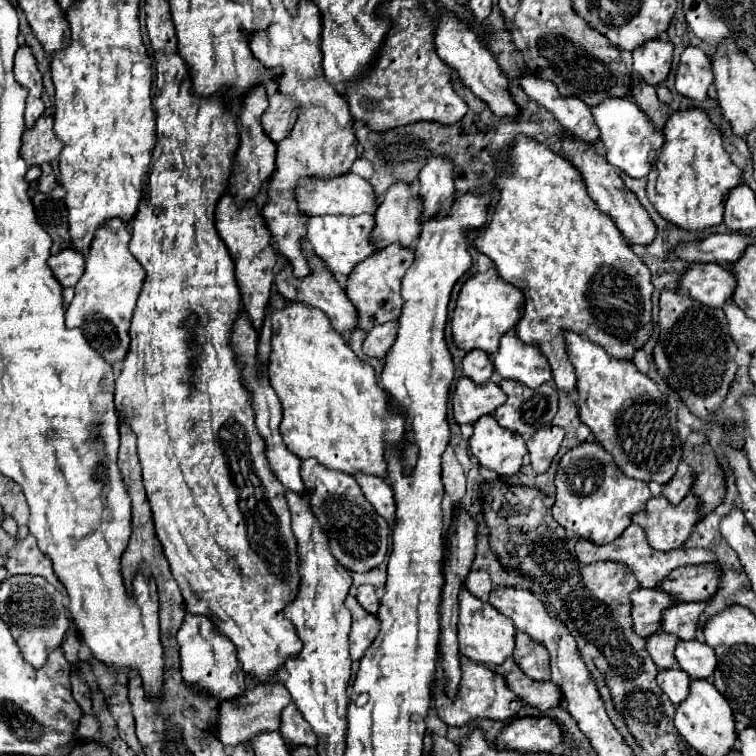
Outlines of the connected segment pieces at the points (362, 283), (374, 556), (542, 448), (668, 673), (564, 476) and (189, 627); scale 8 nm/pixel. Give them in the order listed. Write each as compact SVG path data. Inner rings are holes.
M390 244L360 264L350 272L346 280L346 294L350 302L358 310L358 328L364 332L370 332L378 324L386 324L392 320L398 320L400 308L402 308L402 298L400 298L400 284L406 274L406 270L412 266L414 254L408 248L402 248L398 244Z
M316 460L302 462L302 480L304 486L308 488L312 514L318 518L320 526L324 528L330 540L332 556L346 570L352 572L368 572L380 566L388 552L392 532L390 524L394 524L394 510L396 510L394 494L388 482L378 476L364 476L364 472L352 478L344 472L324 468Z
M548 426L528 438L526 446L530 456L530 466L534 468L534 472L540 474L550 468L554 456L558 454L562 438L564 438L564 430L558 426Z
M668 668L668 670L660 670L656 676L660 688L668 694L668 698L674 704L680 704L686 696L688 696L688 684L690 684L690 676L684 670L678 668Z
M586 440L568 450L558 464L556 502L552 506L552 516L562 528L574 532L578 538L586 538L596 544L608 544L630 526L632 514L644 510L644 504L650 496L648 482L624 476L614 464L612 456L600 448L598 442Z
M184 610L184 620L176 634L176 640L180 646L182 678L188 684L194 684L194 686L200 684L200 690L218 698L220 702L244 694L246 676L242 674L242 666L236 658L236 648L228 638L224 638L222 632L218 632L216 624L208 616L192 614Z

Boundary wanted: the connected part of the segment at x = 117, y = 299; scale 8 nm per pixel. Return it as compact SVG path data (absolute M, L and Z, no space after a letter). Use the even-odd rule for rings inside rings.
M118 218L104 222L104 226L96 230L90 252L86 256L86 272L76 284L76 296L66 310L66 326L80 328L88 344L104 354L104 360L108 364L122 362L128 354L128 324L132 320L132 312L146 278L142 264L128 252L128 242L130 230Z

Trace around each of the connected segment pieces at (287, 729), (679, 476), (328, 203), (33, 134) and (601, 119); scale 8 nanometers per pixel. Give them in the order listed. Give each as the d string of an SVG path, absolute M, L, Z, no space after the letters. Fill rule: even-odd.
M288 704L280 714L280 734L286 738L288 744L316 746L316 736L310 724L304 720L302 712L298 712L294 704Z
M680 462L676 474L672 476L672 480L668 484L662 486L662 496L670 502L670 504L678 504L688 492L690 486L694 482L694 472L686 462Z
M346 172L344 176L332 176L328 180L316 180L316 176L300 180L300 188L296 188L296 202L304 214L374 214L376 212L376 196L368 180L360 178L354 172Z
M40 116L32 128L26 128L22 136L22 158L30 166L40 166L44 162L52 162L58 158L62 150L62 142L54 134L52 116Z
M630 98L602 100L598 106L592 108L592 116L600 130L600 140L606 148L608 162L632 178L646 178L654 164L656 152L664 142L664 136L654 130L648 116Z

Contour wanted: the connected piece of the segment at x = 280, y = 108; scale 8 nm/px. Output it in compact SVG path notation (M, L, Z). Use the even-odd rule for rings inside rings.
M278 92L272 94L268 102L270 102L270 106L266 108L266 112L262 116L262 124L264 124L264 132L268 132L270 140L274 144L278 144L286 136L290 136L290 132L296 124L298 112L296 112L296 106L286 96L280 96Z

